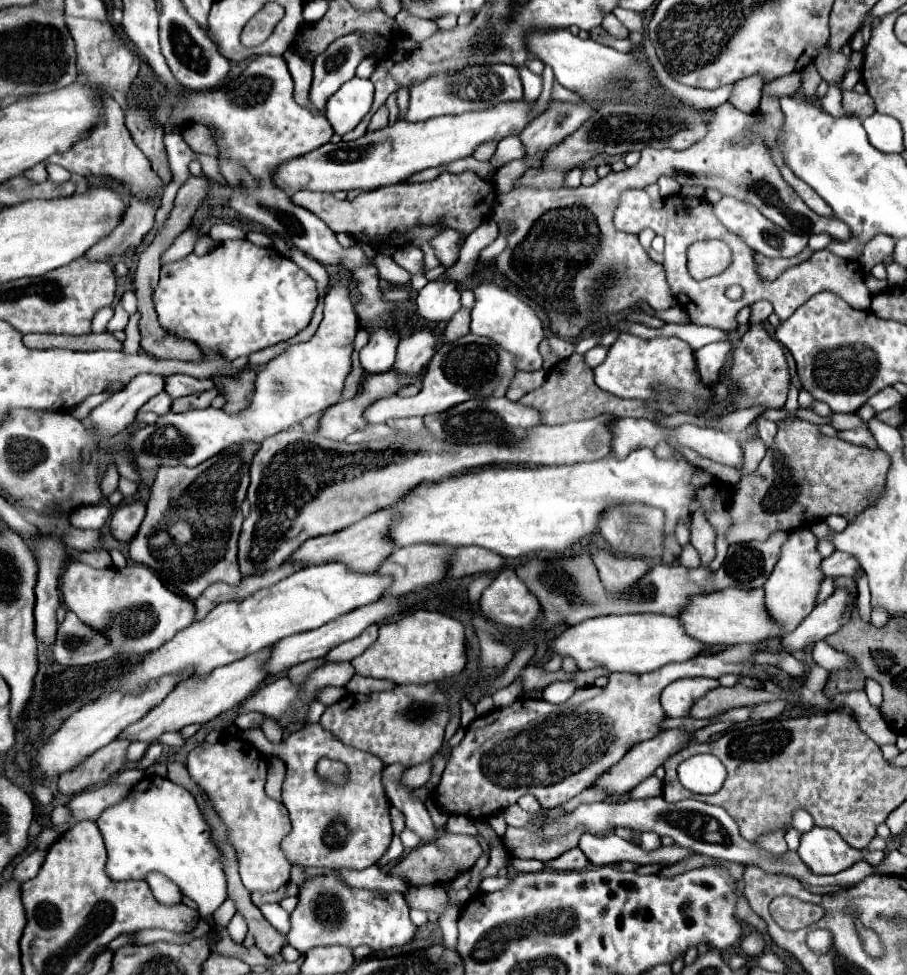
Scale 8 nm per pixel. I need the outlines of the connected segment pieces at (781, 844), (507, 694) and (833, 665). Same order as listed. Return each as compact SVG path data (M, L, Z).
M768 831L766 835L758 837L758 841L754 841L762 851L770 853L770 855L778 855L784 857L788 853L788 845L784 841L784 831Z
M514 681L512 685L498 689L498 691L492 695L492 699L494 699L494 705L496 705L496 707L508 707L508 705L512 705L512 703L520 697L520 693L522 693L522 687L520 687L518 681Z
M818 641L814 643L814 649L812 649L812 657L818 665L822 665L824 669L828 671L838 671L838 669L846 669L852 665L852 661L848 659L848 655L844 653L838 653L836 649L832 649L830 645L826 645L824 641Z

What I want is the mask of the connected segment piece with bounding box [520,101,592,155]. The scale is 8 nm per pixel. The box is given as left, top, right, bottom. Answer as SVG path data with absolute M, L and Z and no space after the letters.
M552 101L550 107L532 119L520 139L524 143L526 153L536 155L548 151L552 145L558 145L562 139L572 135L582 123L592 115L592 105L576 105L568 101Z

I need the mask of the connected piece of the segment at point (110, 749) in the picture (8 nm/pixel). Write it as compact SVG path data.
M116 739L114 743L108 743L106 747L98 749L92 757L88 757L80 767L76 767L70 773L64 773L58 781L60 793L74 795L88 787L108 783L112 775L116 775L124 763L126 763L126 747L130 741Z

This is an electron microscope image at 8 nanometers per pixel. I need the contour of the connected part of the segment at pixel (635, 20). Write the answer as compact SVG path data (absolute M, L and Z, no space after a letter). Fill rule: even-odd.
M616 7L612 11L616 17L620 20L620 23L631 32L643 32L644 27L642 23L642 15L638 12L622 9L622 7Z

